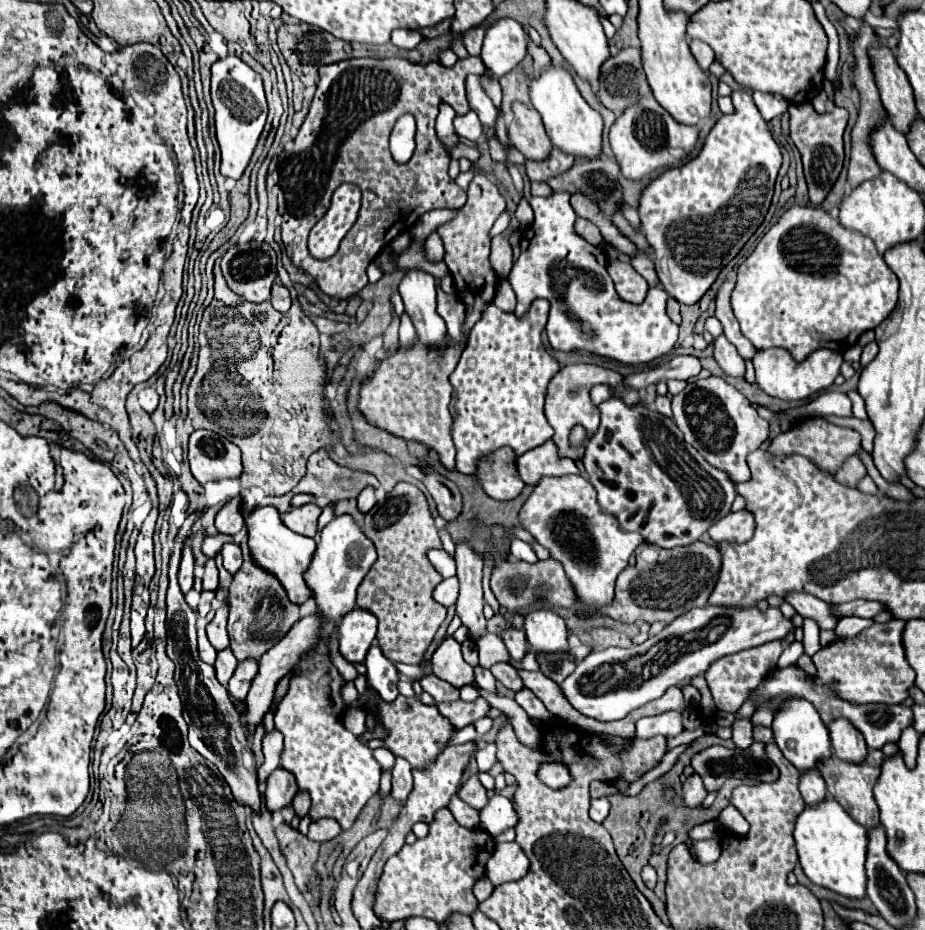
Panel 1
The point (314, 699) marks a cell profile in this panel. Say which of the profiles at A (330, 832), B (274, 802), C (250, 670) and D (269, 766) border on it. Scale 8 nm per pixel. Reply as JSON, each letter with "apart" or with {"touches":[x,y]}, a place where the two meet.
{"A":{"touches":[329,819]},"B":{"touches":[291,775]},"C":"apart","D":{"touches":[282,745]}}

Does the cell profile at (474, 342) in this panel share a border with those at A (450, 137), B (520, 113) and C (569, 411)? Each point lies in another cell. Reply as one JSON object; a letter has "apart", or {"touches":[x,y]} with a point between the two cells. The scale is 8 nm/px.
{"A":"apart","B":"apart","C":{"touches":[552,430]}}

